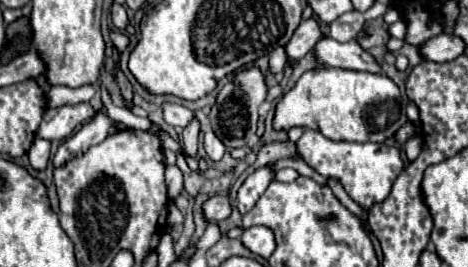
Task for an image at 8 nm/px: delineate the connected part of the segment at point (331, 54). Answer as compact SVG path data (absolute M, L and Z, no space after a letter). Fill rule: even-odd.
M321 37L313 47L313 55L317 63L325 67L341 67L341 69L355 69L369 73L381 71L377 61L367 51L363 51L357 41L339 43L331 37Z

